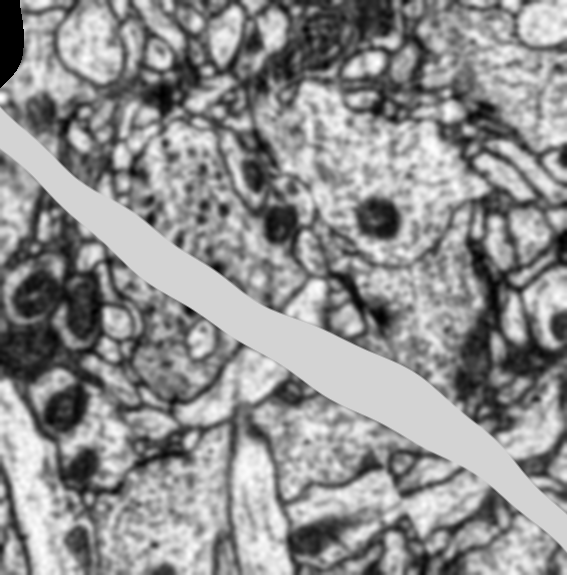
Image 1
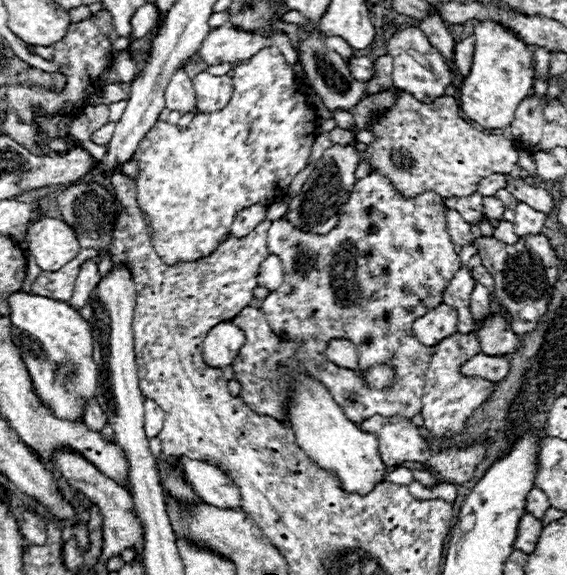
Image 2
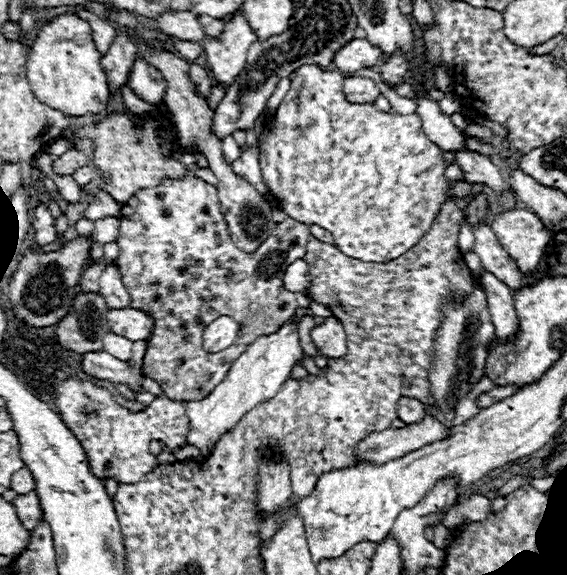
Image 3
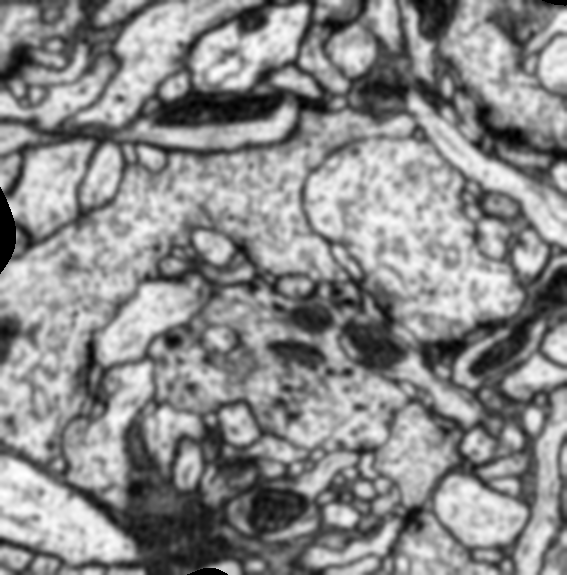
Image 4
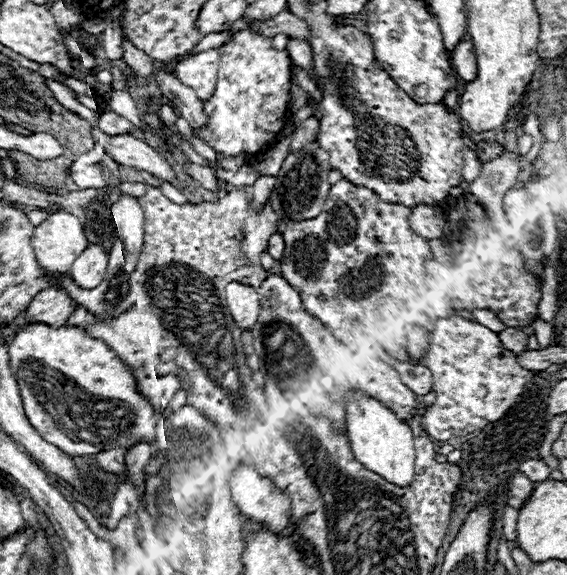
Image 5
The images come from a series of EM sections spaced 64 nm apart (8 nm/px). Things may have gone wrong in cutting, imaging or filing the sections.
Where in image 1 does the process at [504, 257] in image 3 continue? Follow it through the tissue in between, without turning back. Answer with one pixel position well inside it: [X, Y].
[495, 243]

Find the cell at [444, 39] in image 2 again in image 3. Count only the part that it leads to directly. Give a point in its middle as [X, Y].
[115, 64]

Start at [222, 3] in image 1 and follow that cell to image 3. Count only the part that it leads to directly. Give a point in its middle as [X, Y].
[211, 26]

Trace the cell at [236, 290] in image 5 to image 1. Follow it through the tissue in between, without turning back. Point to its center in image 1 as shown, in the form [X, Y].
[346, 320]

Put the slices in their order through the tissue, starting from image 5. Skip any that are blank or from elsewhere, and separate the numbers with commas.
5, 2, 4, 3, 1

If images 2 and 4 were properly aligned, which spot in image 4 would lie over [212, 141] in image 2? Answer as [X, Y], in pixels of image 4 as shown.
[439, 231]

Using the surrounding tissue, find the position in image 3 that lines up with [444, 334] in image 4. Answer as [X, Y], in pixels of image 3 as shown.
[270, 146]

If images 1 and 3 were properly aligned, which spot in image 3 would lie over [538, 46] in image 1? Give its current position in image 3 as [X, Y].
[526, 43]

